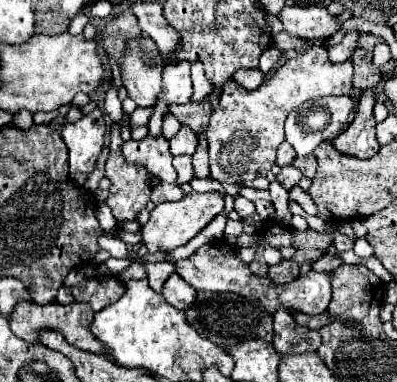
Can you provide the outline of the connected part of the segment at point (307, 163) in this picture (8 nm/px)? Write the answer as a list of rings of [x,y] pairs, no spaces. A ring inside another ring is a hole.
[[[310,154],[310,156],[298,156],[294,160],[294,166],[308,178],[312,178],[316,174],[316,158]]]

